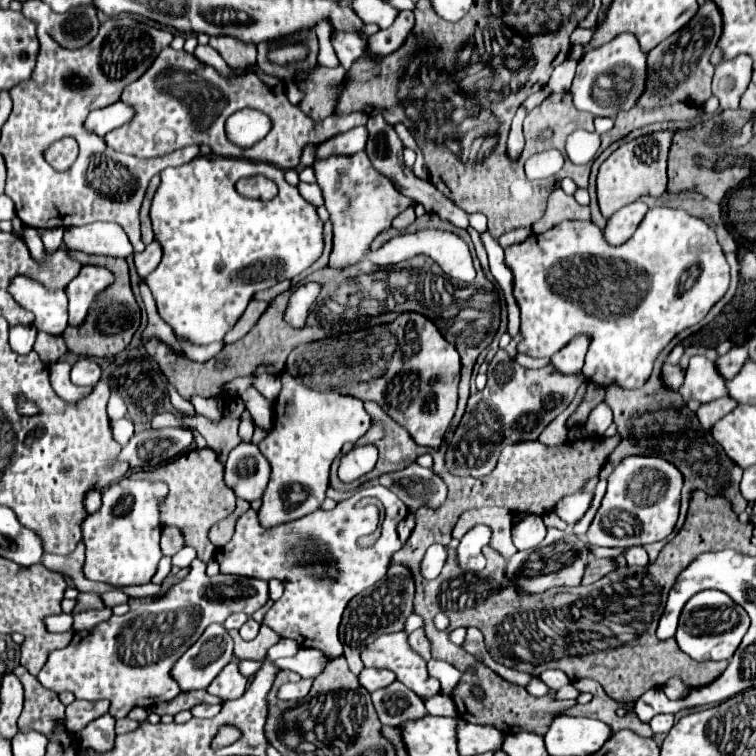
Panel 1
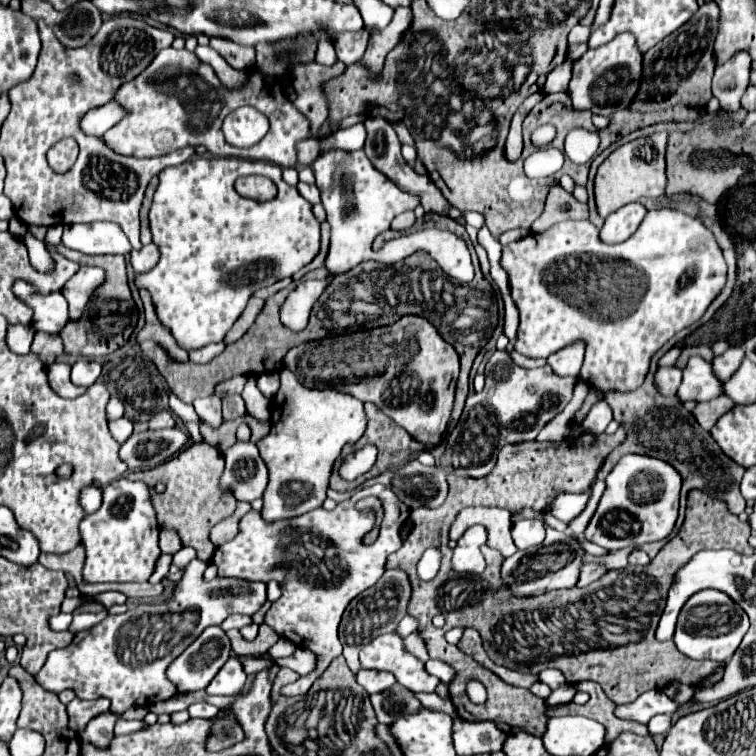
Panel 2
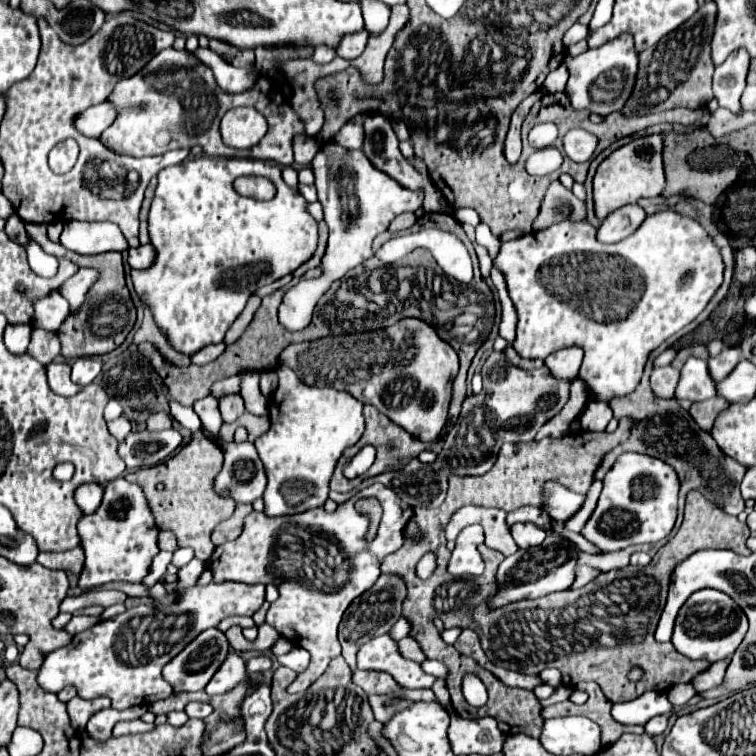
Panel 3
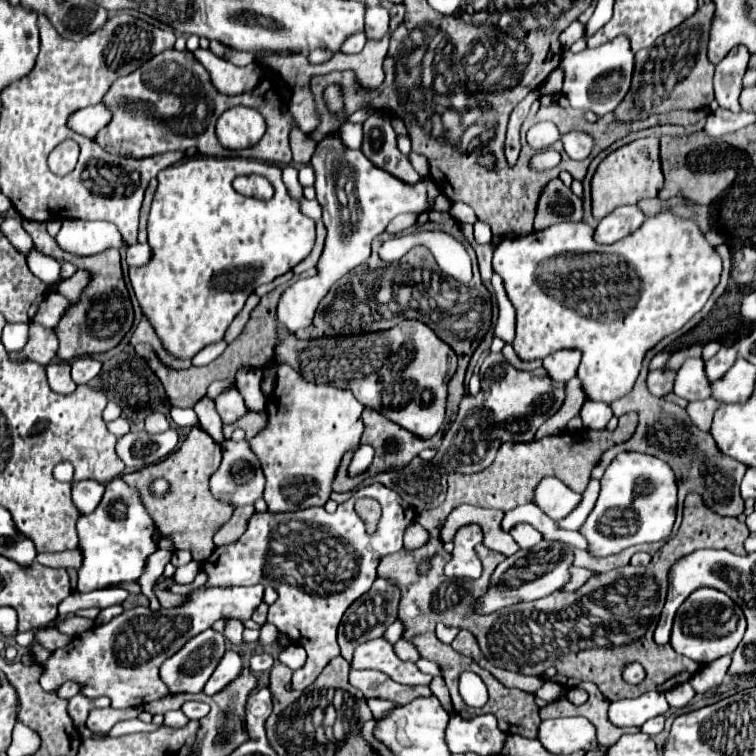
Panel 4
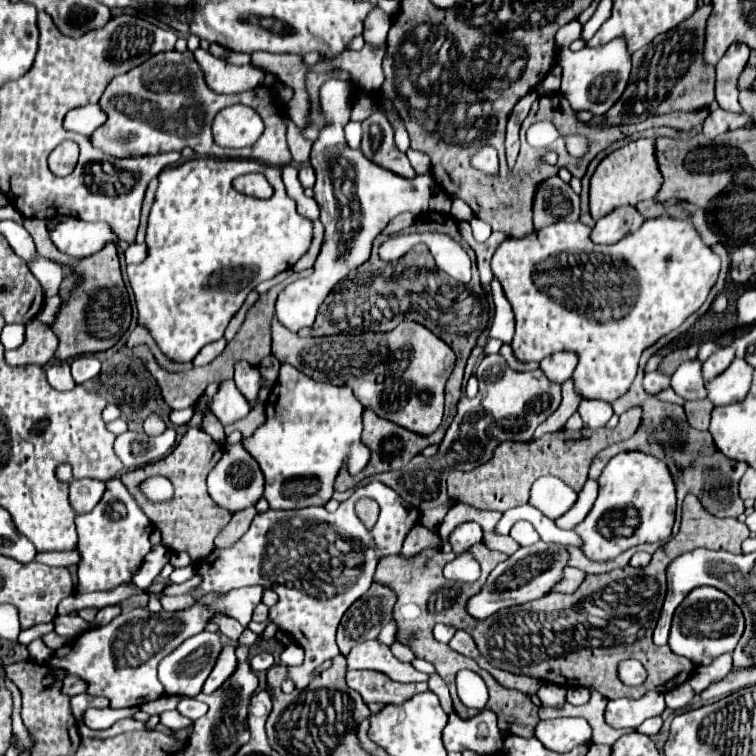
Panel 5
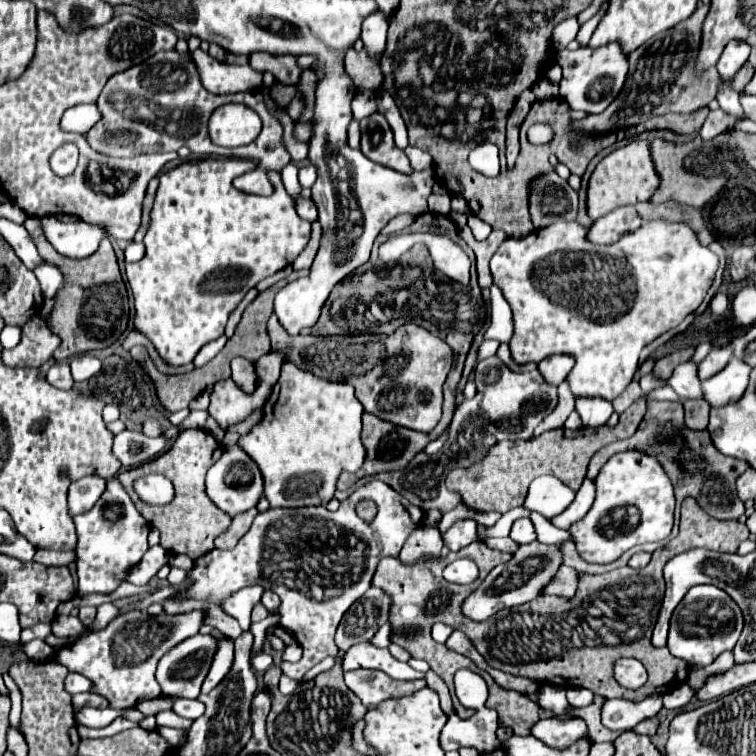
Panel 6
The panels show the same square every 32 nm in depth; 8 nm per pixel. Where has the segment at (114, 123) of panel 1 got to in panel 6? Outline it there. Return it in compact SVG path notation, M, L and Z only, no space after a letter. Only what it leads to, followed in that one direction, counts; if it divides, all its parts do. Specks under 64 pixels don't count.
M78 104L68 108L62 114L60 120L60 128L64 132L78 132L78 134L86 134L88 128L100 120L100 112L98 108L94 108L94 104Z

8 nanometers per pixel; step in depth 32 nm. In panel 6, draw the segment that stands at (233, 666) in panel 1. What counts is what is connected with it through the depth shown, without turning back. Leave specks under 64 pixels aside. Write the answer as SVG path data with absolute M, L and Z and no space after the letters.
M218 638L218 646L216 646L216 652L214 652L212 666L210 666L206 680L202 684L204 694L208 694L226 676L226 672L230 670L230 664L232 664L232 654L234 654L232 640L230 638Z

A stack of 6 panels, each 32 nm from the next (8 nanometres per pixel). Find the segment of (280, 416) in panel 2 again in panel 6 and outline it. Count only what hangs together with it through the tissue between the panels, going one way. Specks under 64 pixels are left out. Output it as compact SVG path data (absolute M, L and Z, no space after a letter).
M294 362L282 364L282 374L268 402L264 416L246 436L240 436L238 446L258 464L264 478L264 496L272 508L300 508L328 504L334 498L336 482L342 472L356 473L363 465L366 451L361 442L362 404L354 388L346 382L328 382L308 370L298 368Z

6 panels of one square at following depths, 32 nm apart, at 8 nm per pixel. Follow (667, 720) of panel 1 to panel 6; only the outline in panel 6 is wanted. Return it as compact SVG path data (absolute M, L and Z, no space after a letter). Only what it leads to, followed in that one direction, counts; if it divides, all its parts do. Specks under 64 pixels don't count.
M648 718L648 720L642 720L640 724L636 724L636 726L634 726L634 732L636 732L636 734L654 736L654 734L656 734L656 728L658 728L658 718Z

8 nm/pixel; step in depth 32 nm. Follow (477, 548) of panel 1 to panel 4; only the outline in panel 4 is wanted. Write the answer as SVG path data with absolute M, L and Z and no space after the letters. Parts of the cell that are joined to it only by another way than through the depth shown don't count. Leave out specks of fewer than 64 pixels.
M478 524L462 526L454 536L454 558L444 574L452 580L478 580L482 574L482 564L474 552L474 546L482 542L482 528Z

